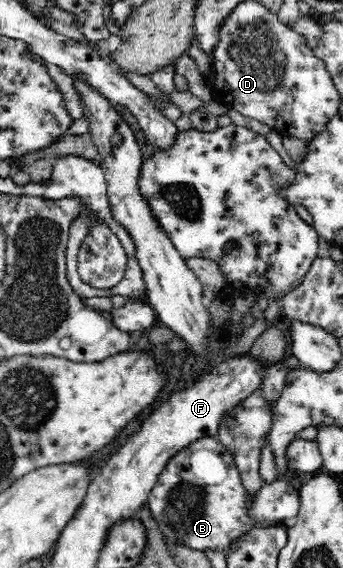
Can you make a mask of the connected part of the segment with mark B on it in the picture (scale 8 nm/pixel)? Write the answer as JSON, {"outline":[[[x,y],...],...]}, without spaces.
{"outline":[[[202,437],[179,450],[164,465],[151,490],[149,510],[167,543],[181,542],[197,551],[223,552],[231,543],[255,529],[247,515],[252,497],[240,480],[232,453],[214,437]]]}

